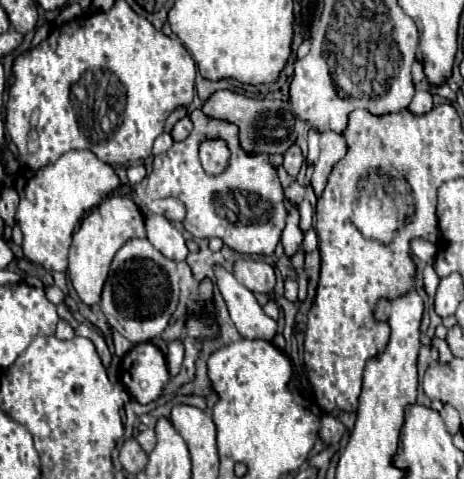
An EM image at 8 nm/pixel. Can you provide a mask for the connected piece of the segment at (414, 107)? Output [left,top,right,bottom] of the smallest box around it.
[408,92,432,116]

